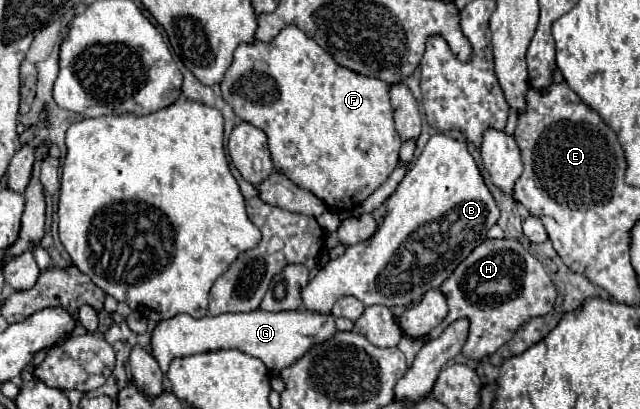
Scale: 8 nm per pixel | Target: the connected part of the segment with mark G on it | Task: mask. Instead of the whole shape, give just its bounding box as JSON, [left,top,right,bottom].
[151,310,337,376]

